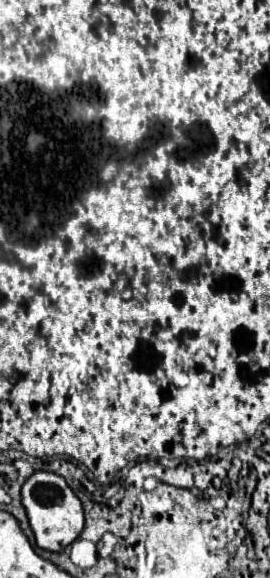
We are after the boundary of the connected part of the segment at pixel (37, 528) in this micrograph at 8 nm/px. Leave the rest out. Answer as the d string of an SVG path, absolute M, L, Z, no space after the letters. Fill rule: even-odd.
M37 471L29 477L29 481L25 481L25 485L21 487L21 495L23 495L27 517L31 521L31 529L35 533L35 541L41 549L61 553L81 535L85 527L83 505L63 477L49 471Z

